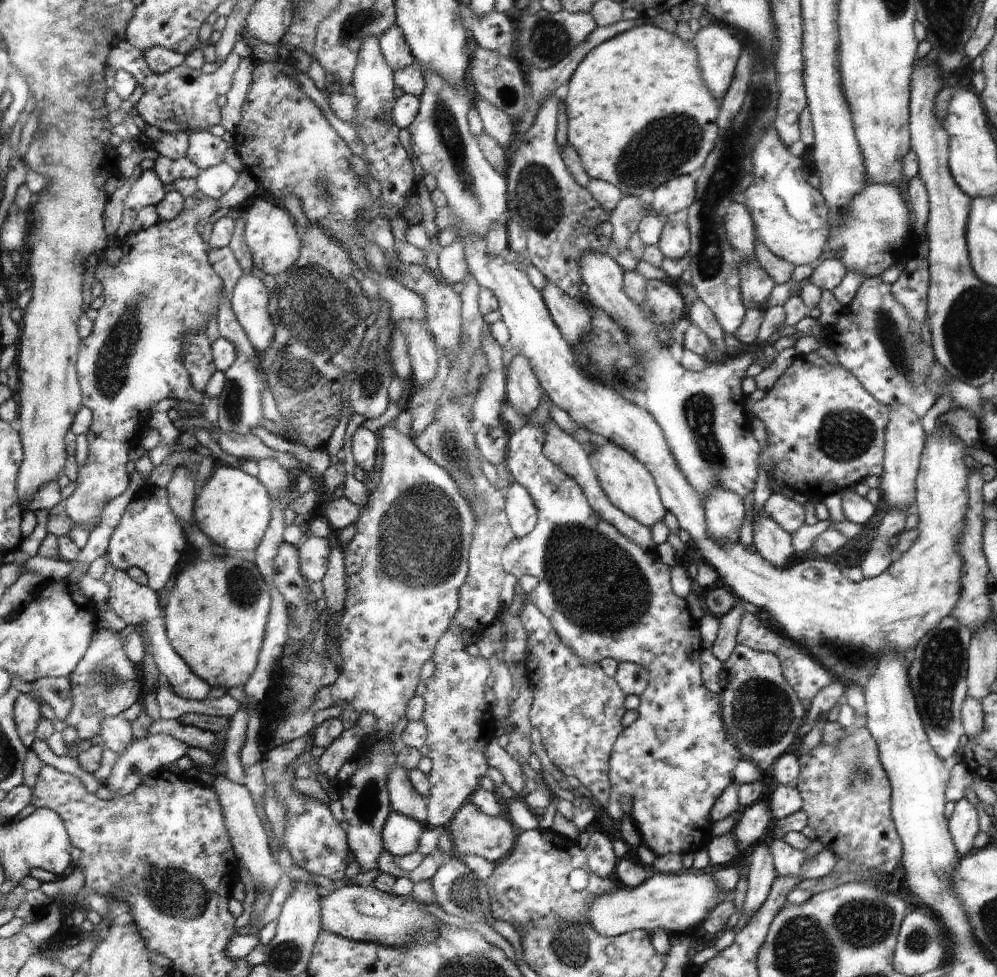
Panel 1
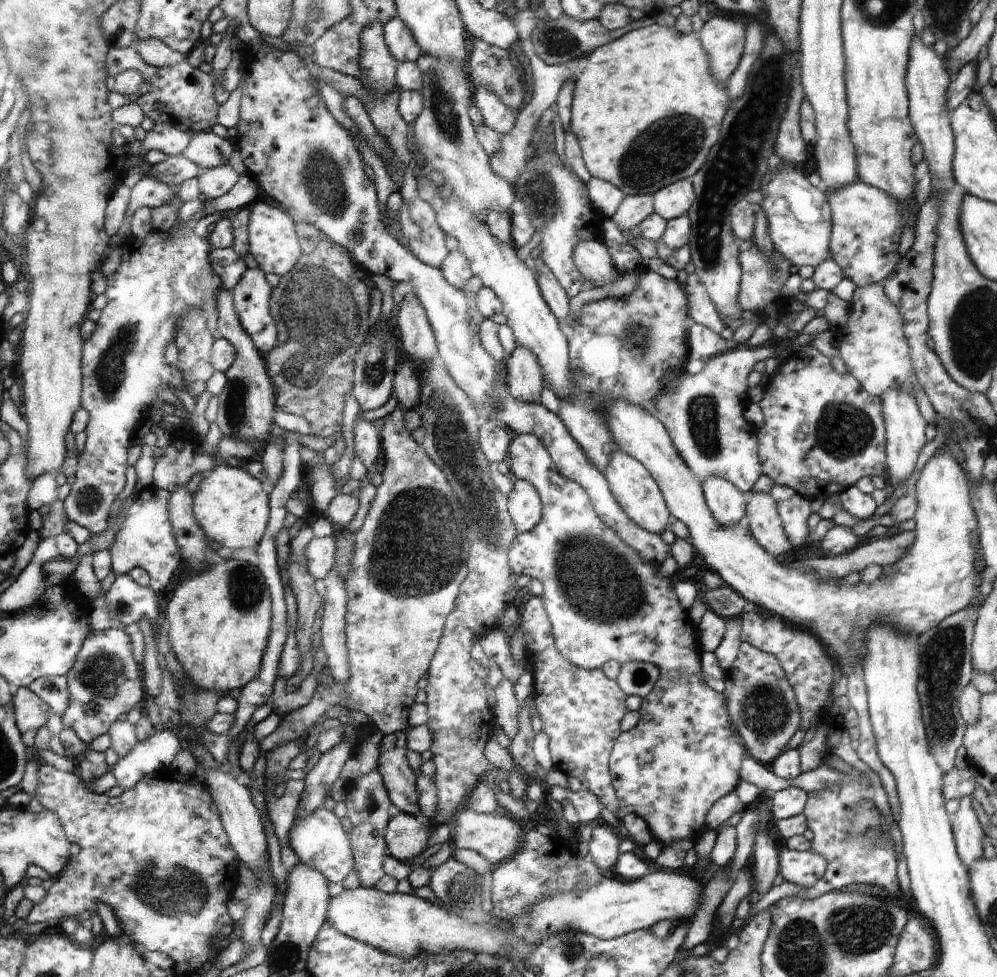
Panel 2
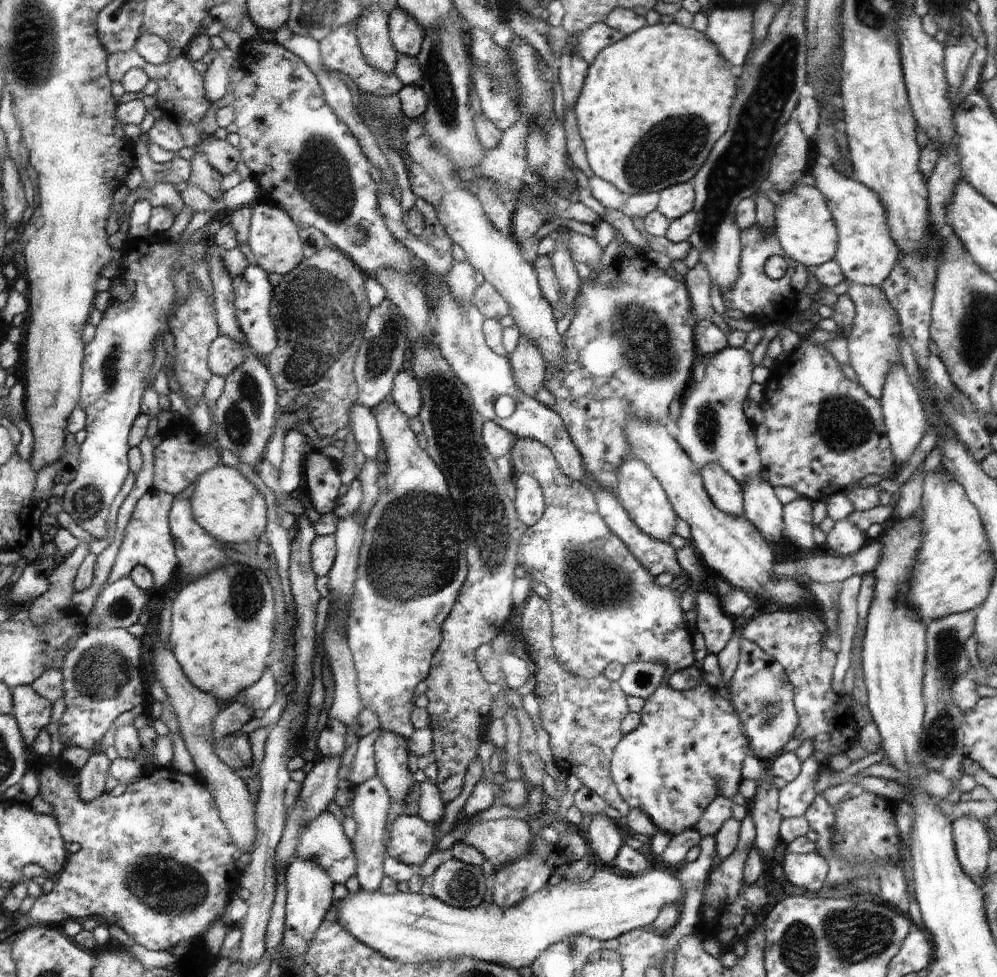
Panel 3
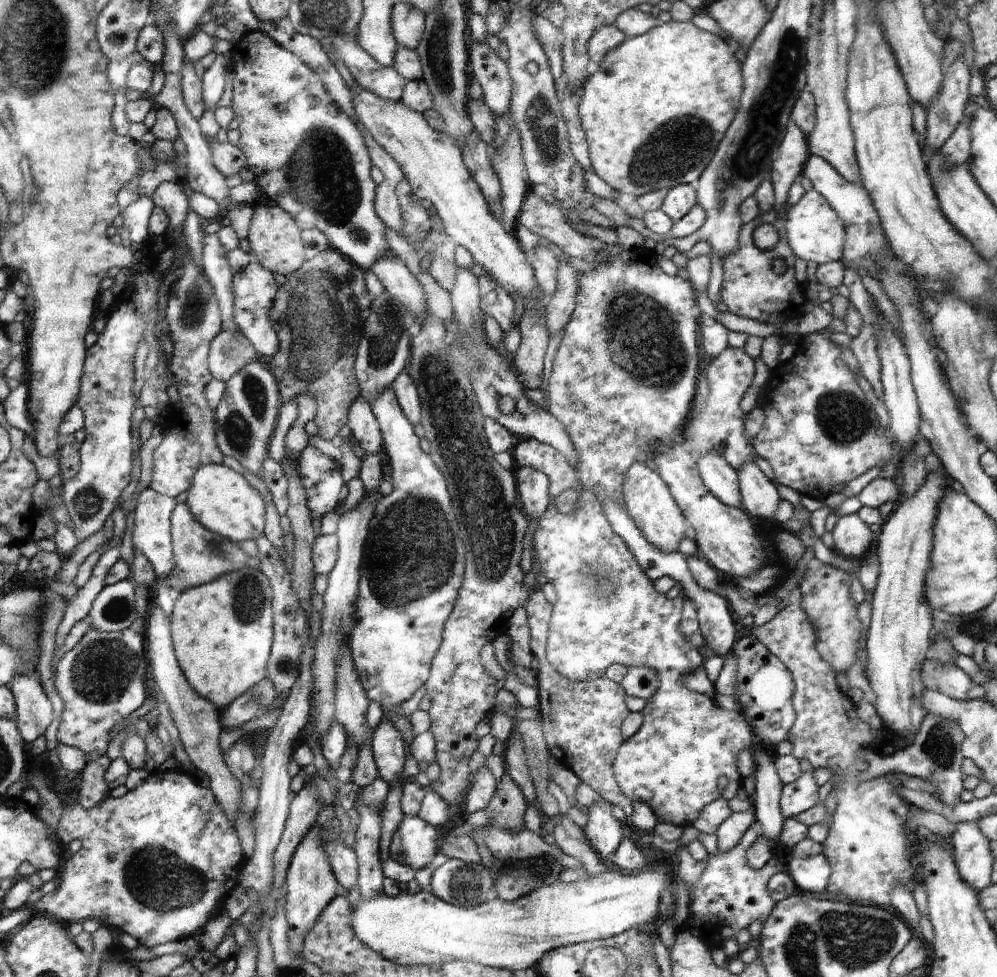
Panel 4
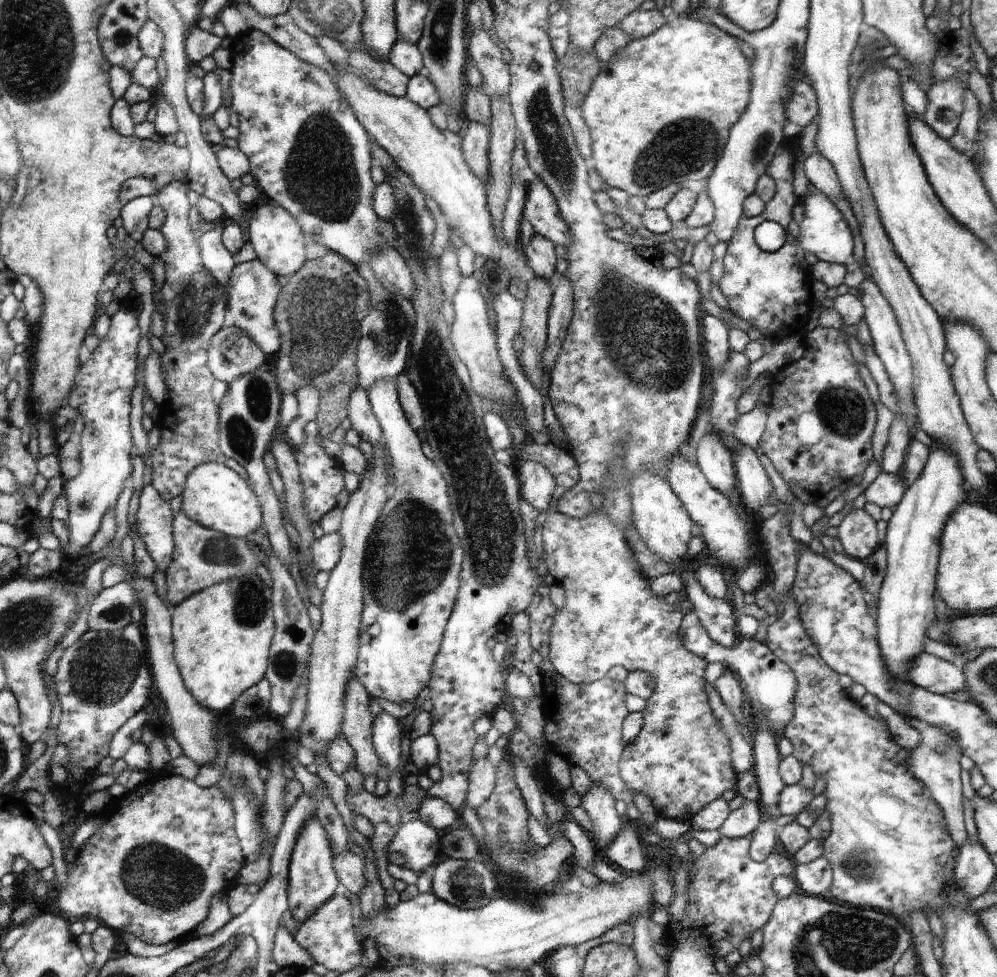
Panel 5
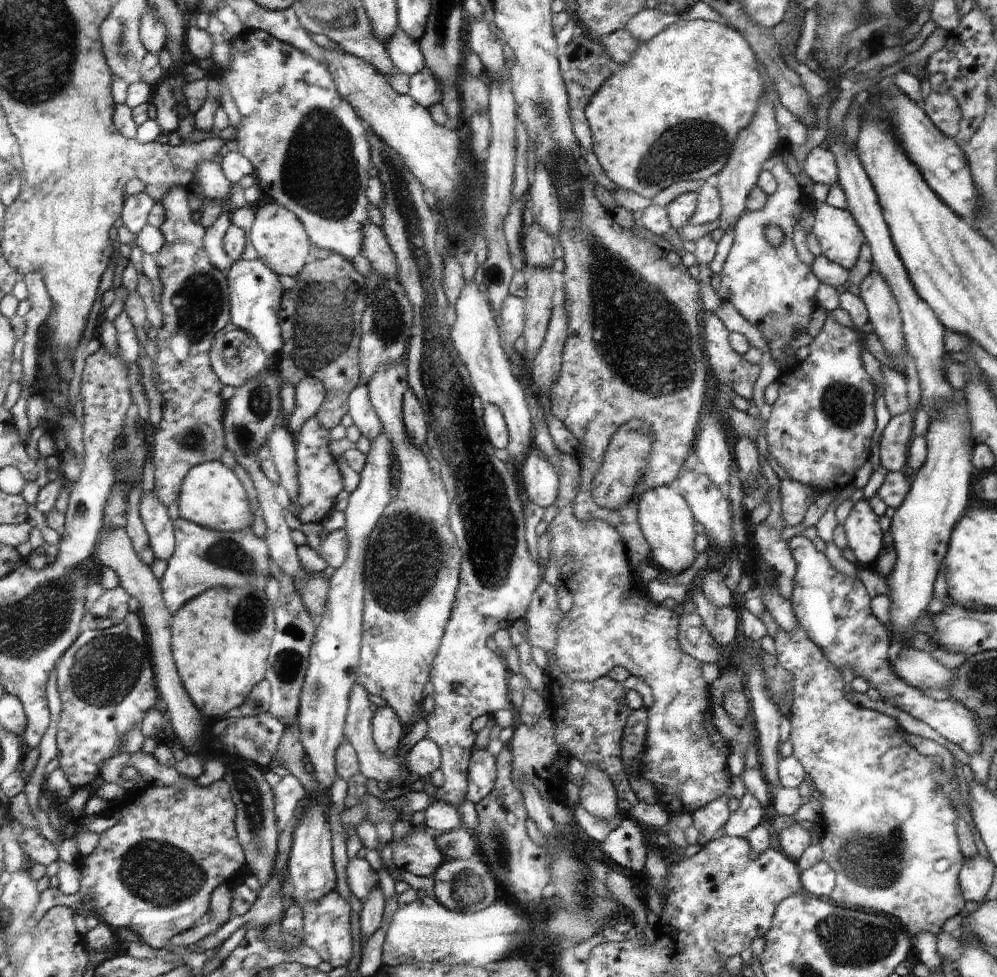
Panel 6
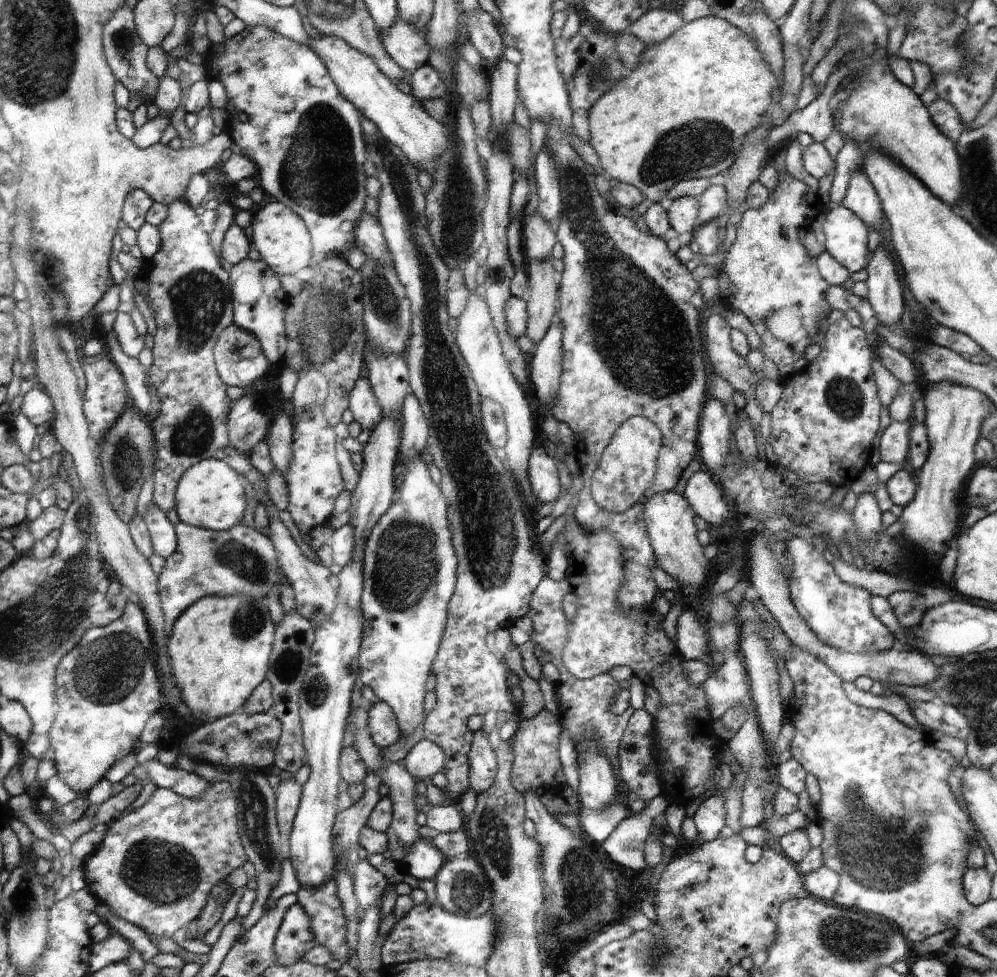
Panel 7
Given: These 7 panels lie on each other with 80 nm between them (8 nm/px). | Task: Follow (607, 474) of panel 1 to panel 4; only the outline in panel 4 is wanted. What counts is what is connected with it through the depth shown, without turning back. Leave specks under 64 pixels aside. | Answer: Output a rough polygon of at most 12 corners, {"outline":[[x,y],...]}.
{"outline":[[634,463],[624,508],[665,553],[686,538],[686,517],[650,463]]}

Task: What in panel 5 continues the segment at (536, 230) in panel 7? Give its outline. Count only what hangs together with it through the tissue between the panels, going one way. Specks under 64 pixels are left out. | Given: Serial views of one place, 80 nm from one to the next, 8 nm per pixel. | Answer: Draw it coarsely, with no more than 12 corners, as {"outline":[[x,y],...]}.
{"outline":[[535,232],[521,249],[527,266],[550,280],[556,245]]}

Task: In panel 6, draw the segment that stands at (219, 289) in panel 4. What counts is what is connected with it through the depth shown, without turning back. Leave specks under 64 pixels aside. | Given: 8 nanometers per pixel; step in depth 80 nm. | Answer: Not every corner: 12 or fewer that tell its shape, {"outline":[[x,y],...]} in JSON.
{"outline":[[224,209],[208,227],[204,248],[212,264],[227,272],[233,260],[223,238],[231,225]]}

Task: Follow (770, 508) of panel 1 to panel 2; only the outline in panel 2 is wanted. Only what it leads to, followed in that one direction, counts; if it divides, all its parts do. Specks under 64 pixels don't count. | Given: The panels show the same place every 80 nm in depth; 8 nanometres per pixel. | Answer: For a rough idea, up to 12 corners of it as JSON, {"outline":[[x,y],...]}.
{"outline":[[798,493],[776,502],[792,546],[808,540],[811,500]]}

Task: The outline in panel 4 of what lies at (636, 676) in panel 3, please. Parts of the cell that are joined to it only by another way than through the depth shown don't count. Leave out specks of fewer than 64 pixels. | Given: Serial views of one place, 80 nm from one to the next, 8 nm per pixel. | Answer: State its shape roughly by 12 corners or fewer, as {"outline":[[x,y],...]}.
{"outline":[[629,664],[621,685],[646,701],[659,687],[658,673]]}

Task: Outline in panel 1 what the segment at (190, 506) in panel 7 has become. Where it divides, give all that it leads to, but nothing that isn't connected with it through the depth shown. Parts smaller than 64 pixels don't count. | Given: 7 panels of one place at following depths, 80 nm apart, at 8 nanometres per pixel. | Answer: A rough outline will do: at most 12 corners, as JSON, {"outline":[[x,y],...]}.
{"outline":[[217,463],[195,525],[226,550],[255,550],[271,522],[260,478]]}

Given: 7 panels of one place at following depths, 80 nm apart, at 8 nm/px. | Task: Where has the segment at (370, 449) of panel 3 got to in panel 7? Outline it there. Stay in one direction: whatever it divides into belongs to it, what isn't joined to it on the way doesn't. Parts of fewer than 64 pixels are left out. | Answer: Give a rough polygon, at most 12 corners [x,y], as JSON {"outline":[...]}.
{"outline":[[365,376],[351,392],[353,417],[373,430],[383,417]]}

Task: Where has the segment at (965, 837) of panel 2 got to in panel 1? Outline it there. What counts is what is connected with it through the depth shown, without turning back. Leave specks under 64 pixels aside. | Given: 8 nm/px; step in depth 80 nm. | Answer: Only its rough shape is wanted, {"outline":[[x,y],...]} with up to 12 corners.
{"outline":[[956,802],[948,830],[959,857],[968,856],[980,830],[978,812]]}

